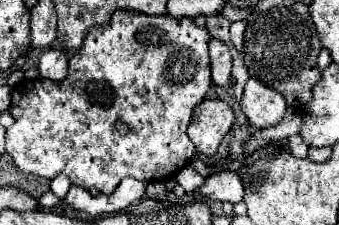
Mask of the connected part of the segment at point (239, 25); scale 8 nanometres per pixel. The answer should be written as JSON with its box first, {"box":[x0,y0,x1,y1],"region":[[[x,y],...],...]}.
{"box":[231,22,245,52],"region":[[[233,22],[231,24],[231,42],[239,52],[243,50],[243,34],[245,34],[245,22]]]}

